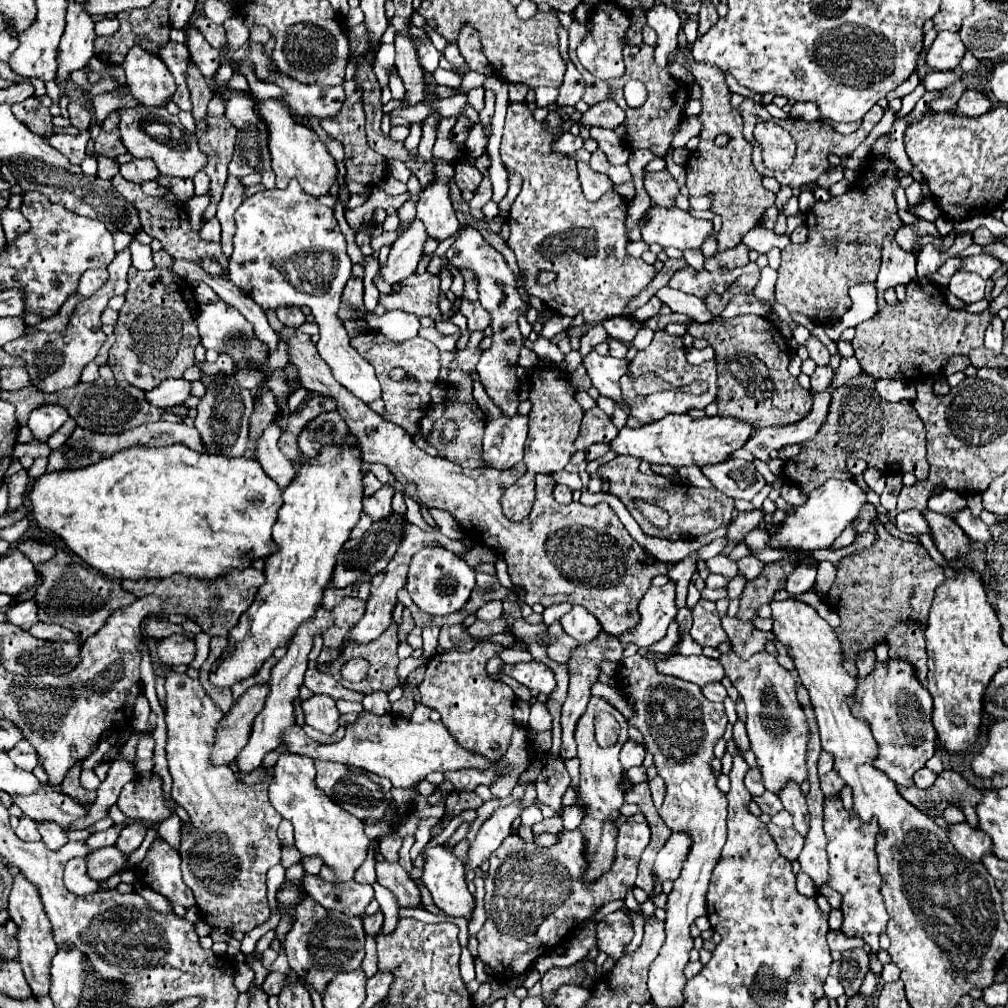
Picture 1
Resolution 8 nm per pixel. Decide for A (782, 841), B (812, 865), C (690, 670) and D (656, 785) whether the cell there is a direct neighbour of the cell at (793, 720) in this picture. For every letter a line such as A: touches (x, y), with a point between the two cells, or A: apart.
A: apart
B: touches (809, 728)
C: touches (722, 667)
D: apart

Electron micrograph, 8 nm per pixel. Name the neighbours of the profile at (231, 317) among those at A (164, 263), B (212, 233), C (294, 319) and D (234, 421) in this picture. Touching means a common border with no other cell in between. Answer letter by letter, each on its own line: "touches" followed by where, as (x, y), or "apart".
A: touches (196, 324)
B: apart
C: apart
D: touches (228, 354)

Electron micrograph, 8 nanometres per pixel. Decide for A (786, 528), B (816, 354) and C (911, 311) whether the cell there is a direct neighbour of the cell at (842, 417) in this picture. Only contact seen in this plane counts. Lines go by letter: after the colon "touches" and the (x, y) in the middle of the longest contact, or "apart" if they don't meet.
A: touches (826, 480)
B: apart
C: touches (869, 374)

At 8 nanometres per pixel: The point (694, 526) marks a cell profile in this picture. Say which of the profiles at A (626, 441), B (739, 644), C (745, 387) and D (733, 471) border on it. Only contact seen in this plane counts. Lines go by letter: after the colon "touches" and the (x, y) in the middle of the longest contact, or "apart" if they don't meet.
A: touches (631, 455)
B: apart
C: apart
D: touches (724, 493)

